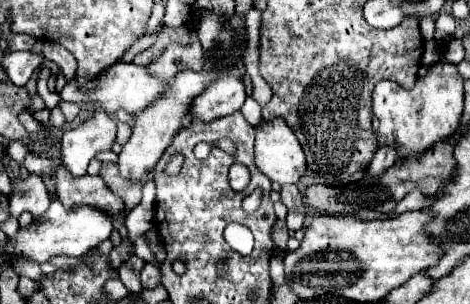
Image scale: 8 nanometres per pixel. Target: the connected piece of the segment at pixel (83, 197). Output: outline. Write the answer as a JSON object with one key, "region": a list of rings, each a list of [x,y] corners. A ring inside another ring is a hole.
{"region":[[[59,165],[53,179],[57,199],[67,205],[67,209],[75,209],[75,205],[91,205],[103,209],[103,213],[111,213],[111,217],[123,213],[123,201],[105,187],[101,177],[71,177],[71,173]]]}

